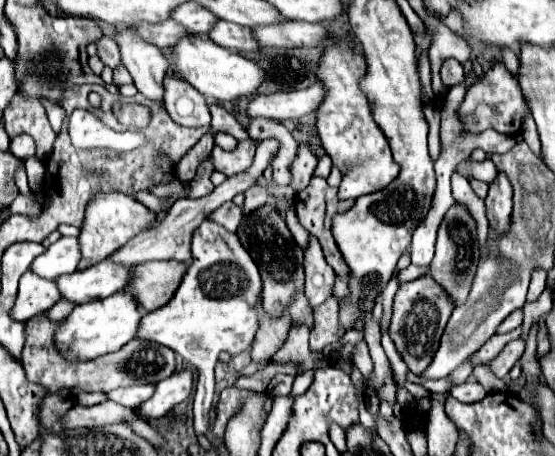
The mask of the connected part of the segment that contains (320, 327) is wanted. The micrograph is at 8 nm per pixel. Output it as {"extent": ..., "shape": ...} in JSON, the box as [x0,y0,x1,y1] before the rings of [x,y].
{"extent":[311,297,341,351],"shape":[[[329,297],[325,303],[313,309],[313,315],[315,315],[315,329],[311,331],[313,349],[321,351],[321,347],[339,341],[341,329],[337,327],[337,311],[339,307],[335,297]]]}

